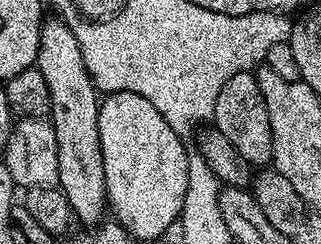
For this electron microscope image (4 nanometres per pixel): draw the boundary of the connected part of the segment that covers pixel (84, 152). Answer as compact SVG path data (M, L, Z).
M49 16L41 24L34 67L42 71L50 87L50 120L54 127L54 139L58 139L58 187L70 203L73 218L84 224L81 226L95 227L105 220L109 208L100 138L101 98L86 71L82 49L78 47L78 39L74 39L74 31L59 16Z

